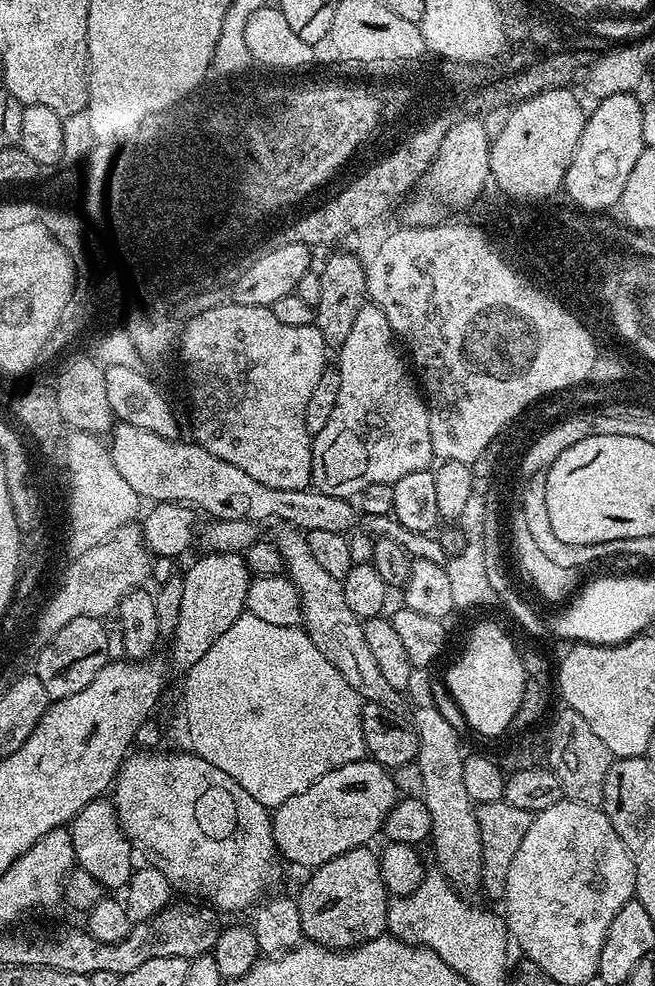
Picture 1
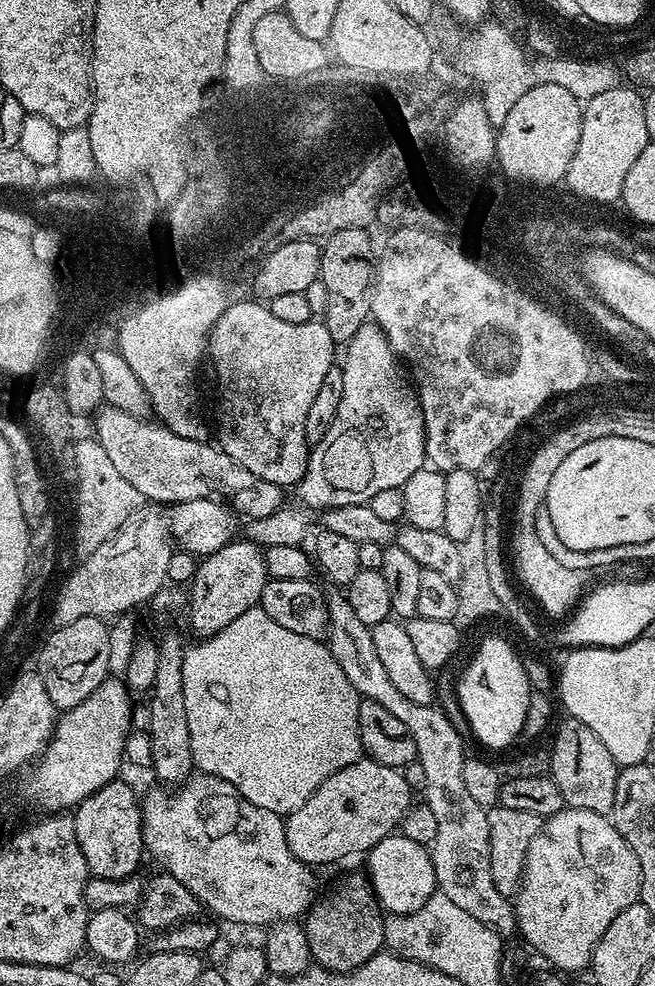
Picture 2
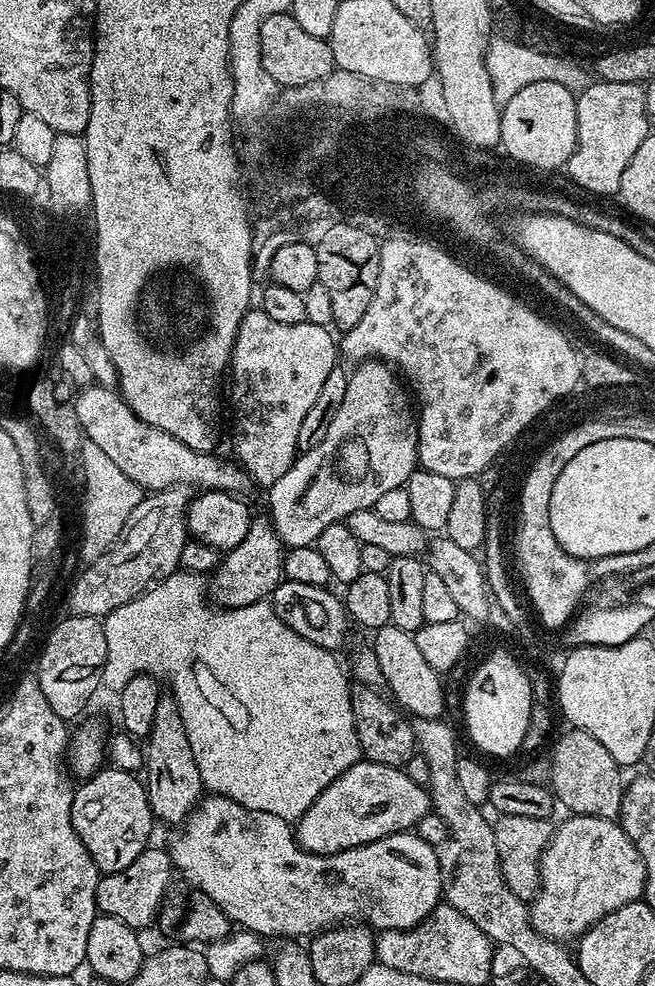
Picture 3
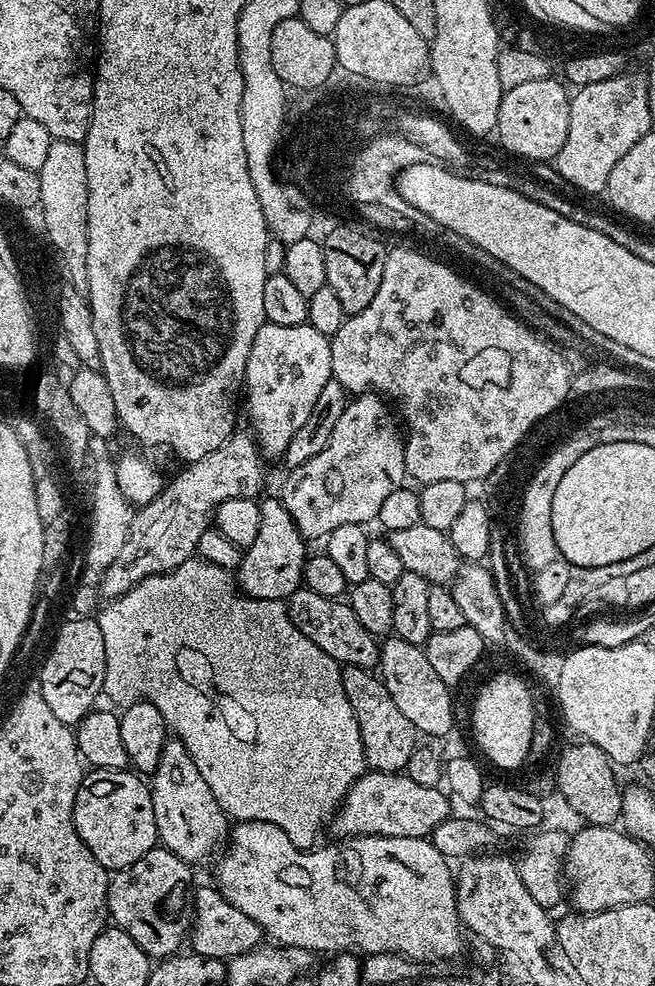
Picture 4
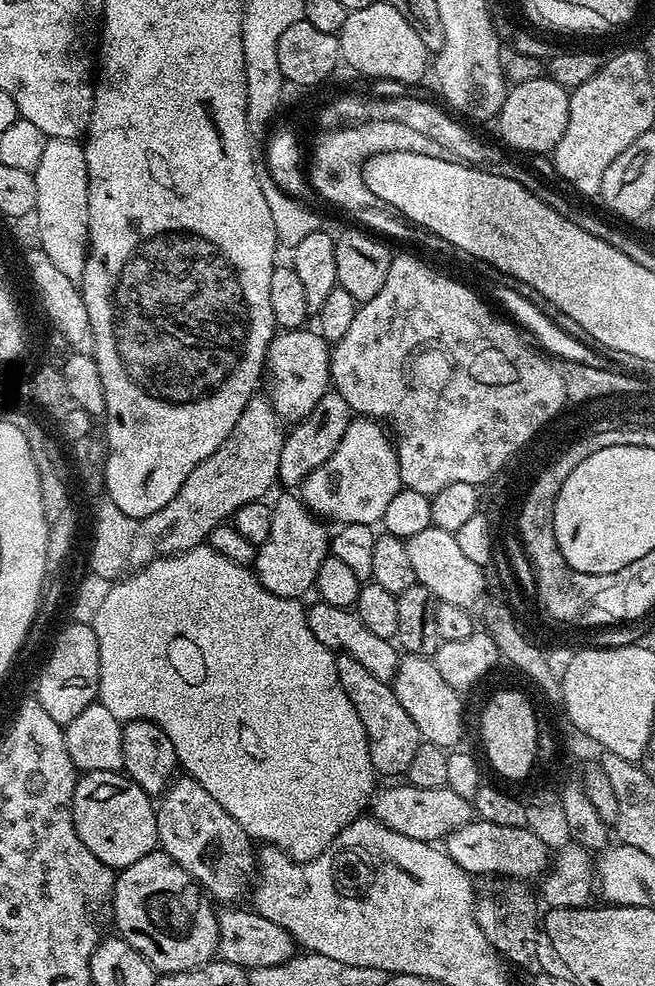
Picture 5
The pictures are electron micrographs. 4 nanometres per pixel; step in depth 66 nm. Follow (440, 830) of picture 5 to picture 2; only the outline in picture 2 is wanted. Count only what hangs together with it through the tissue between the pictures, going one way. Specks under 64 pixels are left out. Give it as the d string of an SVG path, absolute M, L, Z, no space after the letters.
M371 758L353 760L350 766L337 768L298 810L294 810L286 817L284 829L286 830L286 842L290 850L298 859L309 866L316 864L332 864L335 860L344 860L355 852L366 854L382 838L393 835L401 827L408 809L413 807L414 789L408 785L403 771L399 768L382 766Z

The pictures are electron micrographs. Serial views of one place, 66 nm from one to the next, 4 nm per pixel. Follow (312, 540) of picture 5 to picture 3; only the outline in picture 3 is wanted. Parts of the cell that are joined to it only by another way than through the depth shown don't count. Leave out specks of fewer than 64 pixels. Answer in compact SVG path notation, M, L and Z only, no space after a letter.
M268 518L253 519L248 536L221 559L214 571L214 577L214 600L219 607L245 608L267 601L282 579L282 545L272 527L272 521Z

